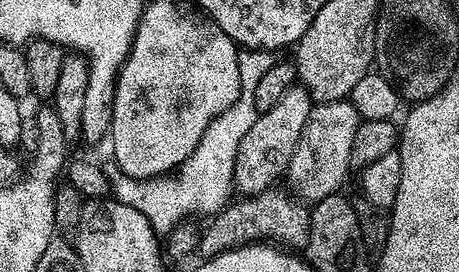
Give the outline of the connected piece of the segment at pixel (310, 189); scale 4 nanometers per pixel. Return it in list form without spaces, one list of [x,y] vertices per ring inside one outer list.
[[[349,98],[311,106],[310,116],[304,125],[304,133],[300,133],[300,141],[288,172],[289,190],[299,200],[317,201],[343,190],[342,182],[346,174],[352,171],[352,141],[356,137],[359,122],[359,113]]]

